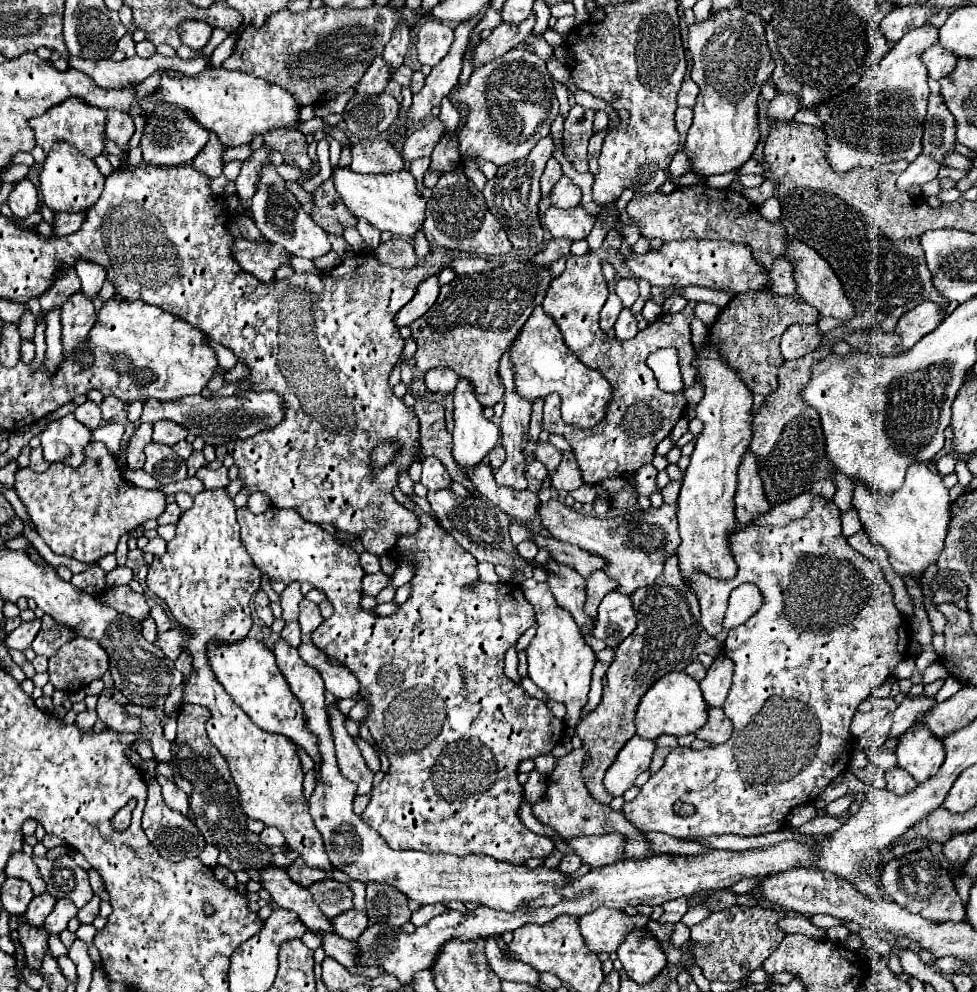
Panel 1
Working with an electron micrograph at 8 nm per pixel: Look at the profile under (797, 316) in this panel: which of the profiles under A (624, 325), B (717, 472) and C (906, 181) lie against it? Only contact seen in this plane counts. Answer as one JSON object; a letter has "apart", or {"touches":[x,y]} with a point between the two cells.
{"A":"apart","B":{"touches":[729,367]},"C":"apart"}

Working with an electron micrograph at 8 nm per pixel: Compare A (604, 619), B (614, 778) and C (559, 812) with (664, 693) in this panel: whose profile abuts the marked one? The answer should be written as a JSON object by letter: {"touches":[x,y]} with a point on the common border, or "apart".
{"A":"apart","B":{"touches":[643,738]},"C":"apart"}

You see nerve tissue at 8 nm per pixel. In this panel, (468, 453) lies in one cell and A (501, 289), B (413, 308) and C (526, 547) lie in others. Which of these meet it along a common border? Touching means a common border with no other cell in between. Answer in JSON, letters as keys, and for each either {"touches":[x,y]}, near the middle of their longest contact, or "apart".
{"A":{"touches":[472,391]},"B":"apart","C":"apart"}

